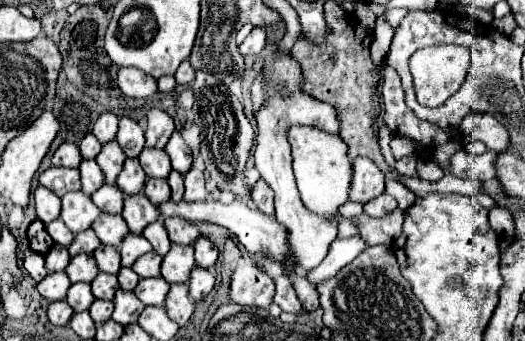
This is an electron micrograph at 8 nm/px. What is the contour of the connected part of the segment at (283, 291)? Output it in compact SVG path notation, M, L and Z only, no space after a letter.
M276 277L276 295L274 295L274 301L282 307L282 311L286 313L300 313L302 309L302 303L298 301L298 295L290 283L288 277Z

